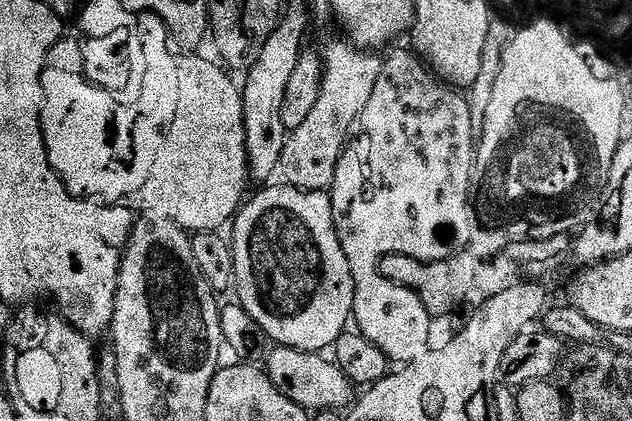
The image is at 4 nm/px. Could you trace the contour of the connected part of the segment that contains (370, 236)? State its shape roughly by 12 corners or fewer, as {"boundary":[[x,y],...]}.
{"boundary":[[413,52],[383,60],[328,190],[357,332],[392,363],[432,318],[380,277],[476,232],[472,111]]}

